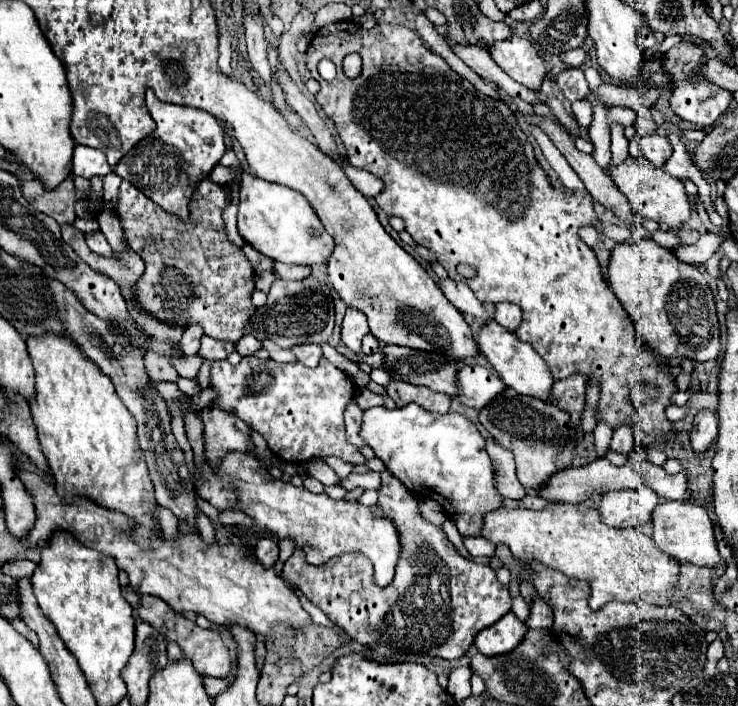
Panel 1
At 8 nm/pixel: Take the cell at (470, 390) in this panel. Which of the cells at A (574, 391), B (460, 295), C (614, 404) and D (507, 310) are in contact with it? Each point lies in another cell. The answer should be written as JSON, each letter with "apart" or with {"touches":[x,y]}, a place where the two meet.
{"A":"apart","B":"apart","C":"apart","D":"apart"}

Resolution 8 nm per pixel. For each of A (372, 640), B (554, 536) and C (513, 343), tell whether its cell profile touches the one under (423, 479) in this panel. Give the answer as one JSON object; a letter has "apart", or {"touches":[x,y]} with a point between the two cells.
{"A":{"touches":[403,484]},"B":{"touches":[483,517]},"C":"apart"}

